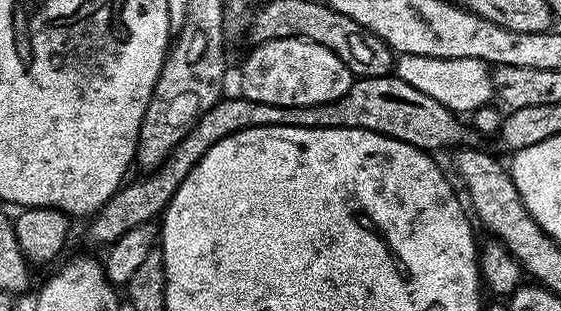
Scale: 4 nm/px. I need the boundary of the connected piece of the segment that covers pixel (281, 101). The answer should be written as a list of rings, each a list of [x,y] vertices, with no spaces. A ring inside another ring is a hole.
[[[279,38],[253,44],[250,49],[249,57],[241,68],[239,92],[251,102],[267,102],[271,106],[319,106],[323,102],[335,102],[335,98],[343,98],[355,79],[353,71],[339,58],[335,58],[327,46],[319,46],[310,40]]]

